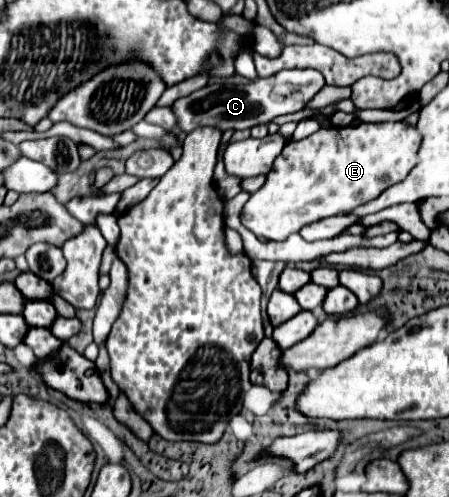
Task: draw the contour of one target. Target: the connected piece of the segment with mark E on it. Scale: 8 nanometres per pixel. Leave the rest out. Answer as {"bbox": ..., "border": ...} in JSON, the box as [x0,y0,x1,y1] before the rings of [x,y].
{"bbox":[240,121,420,241],"border":[[[404,121],[396,123],[360,123],[358,127],[332,127],[320,129],[302,141],[290,141],[280,157],[274,161],[274,169],[266,175],[264,187],[260,187],[242,209],[240,221],[260,239],[284,241],[290,233],[300,231],[300,227],[350,211],[368,199],[378,197],[386,187],[402,181],[408,171],[416,165],[416,151],[420,147],[420,133]]]}

